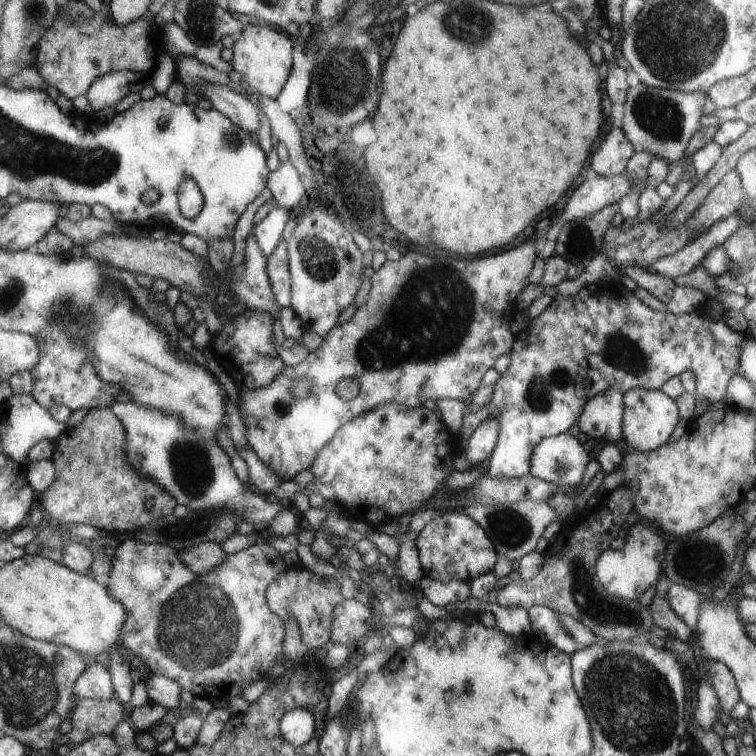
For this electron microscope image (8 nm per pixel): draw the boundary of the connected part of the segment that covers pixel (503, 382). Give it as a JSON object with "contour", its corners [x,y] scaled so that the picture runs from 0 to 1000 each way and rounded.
{"contour":[[[798,369],[782,373],[778,378],[769,381],[761,392],[755,393],[733,393],[729,401],[713,418],[700,423],[697,431],[680,443],[679,456],[676,458],[673,472],[676,480],[673,487],[655,503],[652,508],[652,520],[647,534],[640,534],[634,540],[619,541],[615,545],[611,558],[608,560],[606,571],[602,577],[607,583],[618,581],[640,554],[652,553],[659,562],[660,570],[656,578],[655,589],[643,607],[640,615],[647,628],[660,631],[687,631],[700,626],[702,598],[708,590],[718,583],[722,578],[731,578],[737,574],[749,571],[758,561],[765,558],[766,550],[771,544],[771,537],[791,520],[799,519],[802,515],[813,512],[824,520],[829,520],[836,515],[849,516],[870,516],[885,500],[898,496],[903,489],[914,489],[919,497],[919,520],[918,526],[933,529],[938,536],[950,534],[958,526],[962,505],[968,496],[978,493],[978,471],[981,454],[985,450],[984,442],[967,438],[956,423],[938,425],[927,419],[927,413],[911,414],[906,417],[890,417],[888,414],[869,413],[852,405],[840,392],[837,386],[829,384],[820,372],[803,373]]]}

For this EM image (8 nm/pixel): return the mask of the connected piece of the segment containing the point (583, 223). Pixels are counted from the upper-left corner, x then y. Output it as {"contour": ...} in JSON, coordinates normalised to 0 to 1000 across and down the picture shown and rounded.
{"contour":[[[815,270],[800,272],[771,290],[742,298],[731,336],[754,352],[774,353],[794,333],[798,310],[817,280]]]}

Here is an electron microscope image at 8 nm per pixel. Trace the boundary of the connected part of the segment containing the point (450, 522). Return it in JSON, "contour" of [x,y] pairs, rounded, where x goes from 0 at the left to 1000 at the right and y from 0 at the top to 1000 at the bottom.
{"contour":[[[589,676],[574,684],[557,698],[548,720],[561,763],[583,771],[598,767],[620,771],[631,762],[648,757],[657,741],[642,704],[610,676]]]}

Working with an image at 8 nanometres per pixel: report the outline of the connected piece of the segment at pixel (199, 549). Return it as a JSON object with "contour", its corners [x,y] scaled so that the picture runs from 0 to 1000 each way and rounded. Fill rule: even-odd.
{"contour":[[[271,717],[235,729],[237,739],[258,759],[275,759],[302,735],[287,717]]]}

